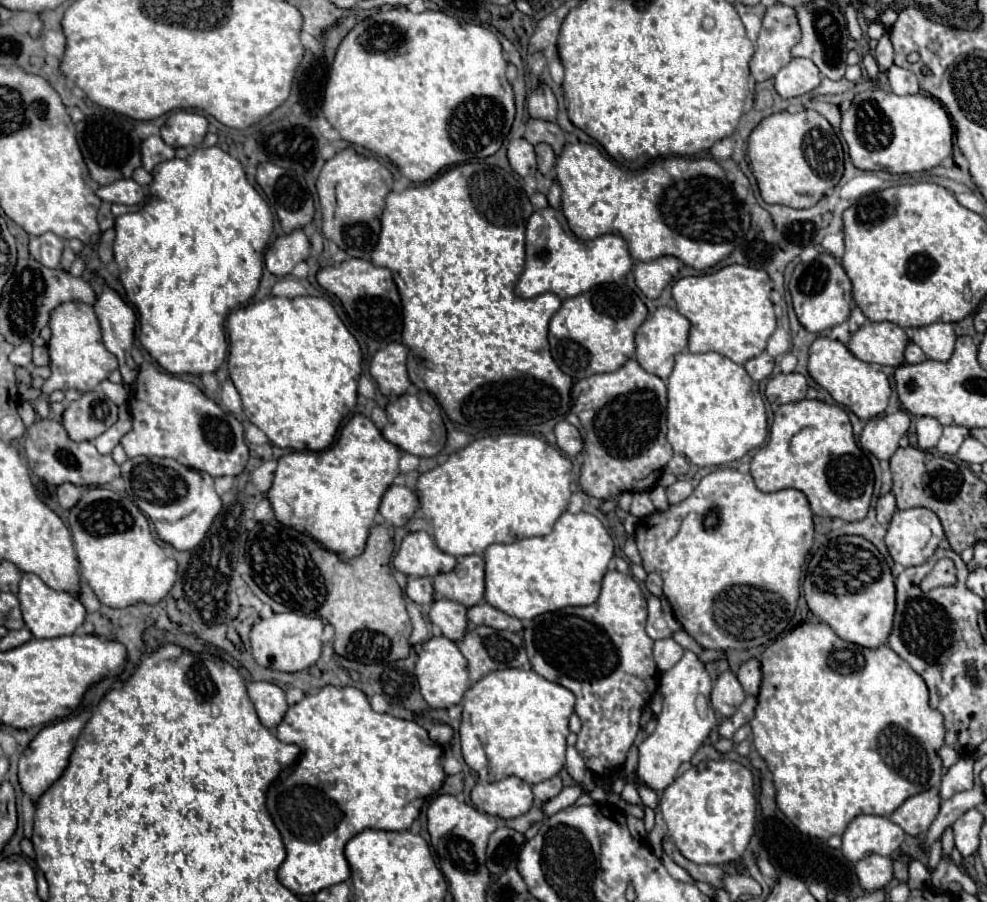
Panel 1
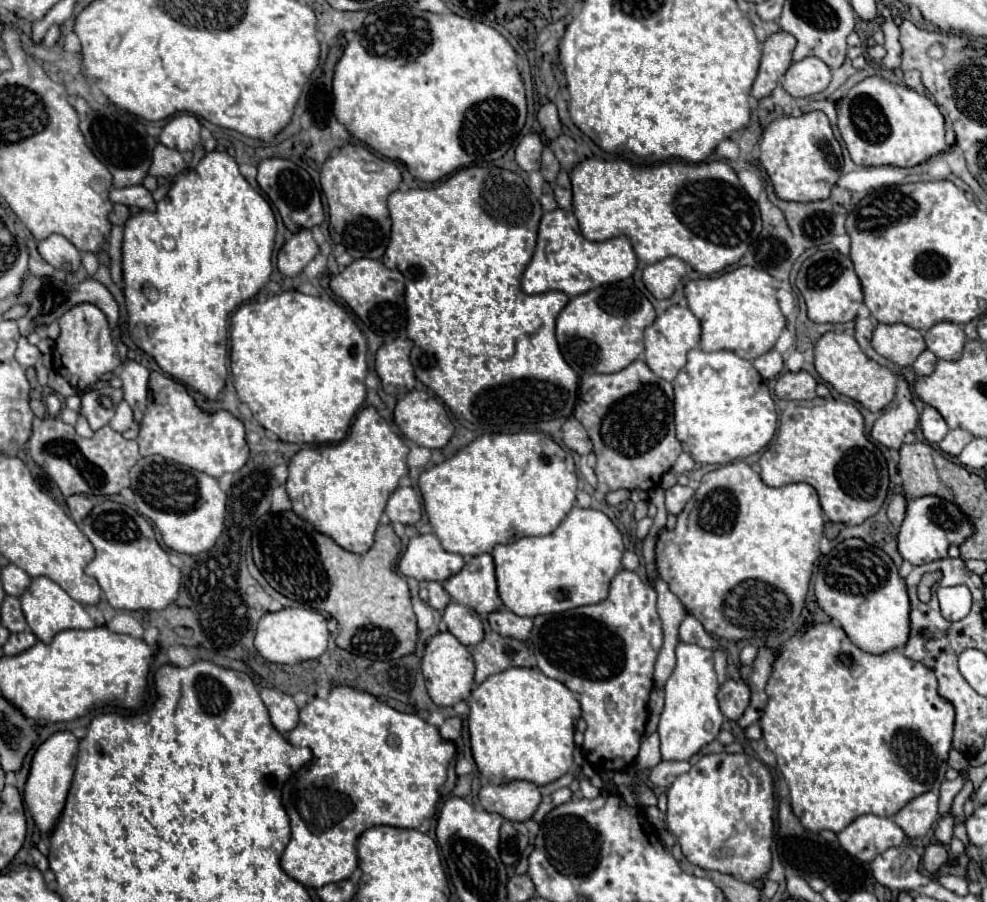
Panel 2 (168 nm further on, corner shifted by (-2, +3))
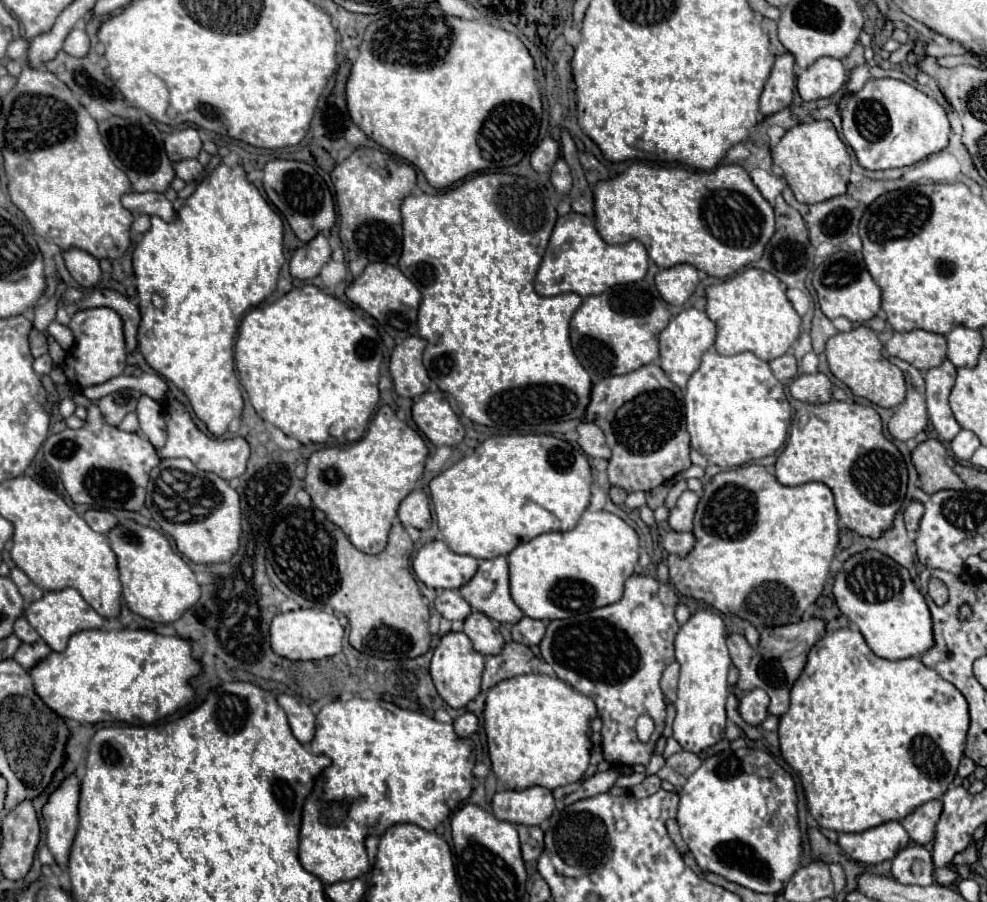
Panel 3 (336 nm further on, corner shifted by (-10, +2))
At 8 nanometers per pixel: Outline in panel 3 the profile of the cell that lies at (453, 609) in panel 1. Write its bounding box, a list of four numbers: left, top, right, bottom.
[464,612,506,656]

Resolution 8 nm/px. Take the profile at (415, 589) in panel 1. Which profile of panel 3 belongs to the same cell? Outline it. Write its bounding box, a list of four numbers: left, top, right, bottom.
[434,590,472,620]

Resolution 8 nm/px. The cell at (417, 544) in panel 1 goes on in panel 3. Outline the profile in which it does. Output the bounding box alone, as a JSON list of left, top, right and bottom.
[412,542,478,588]

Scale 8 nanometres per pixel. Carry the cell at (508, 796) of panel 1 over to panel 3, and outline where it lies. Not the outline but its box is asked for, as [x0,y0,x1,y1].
[492,786,554,826]

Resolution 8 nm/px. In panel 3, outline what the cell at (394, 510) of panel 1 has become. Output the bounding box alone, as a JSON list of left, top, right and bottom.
[398,490,432,530]

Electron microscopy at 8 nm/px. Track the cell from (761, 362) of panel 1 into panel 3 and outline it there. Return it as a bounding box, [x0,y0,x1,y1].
[770,354,796,380]

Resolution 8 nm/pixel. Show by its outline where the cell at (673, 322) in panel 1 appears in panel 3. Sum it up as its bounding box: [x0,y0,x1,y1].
[660,308,716,388]

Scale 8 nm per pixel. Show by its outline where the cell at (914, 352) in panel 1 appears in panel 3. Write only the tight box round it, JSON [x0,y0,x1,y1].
[924,360,960,442]

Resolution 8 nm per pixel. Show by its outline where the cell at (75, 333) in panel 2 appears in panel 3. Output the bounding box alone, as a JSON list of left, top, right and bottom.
[64,308,126,388]

